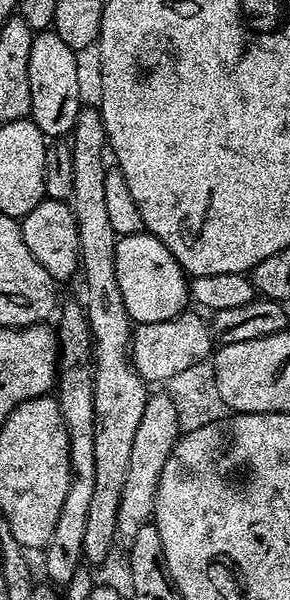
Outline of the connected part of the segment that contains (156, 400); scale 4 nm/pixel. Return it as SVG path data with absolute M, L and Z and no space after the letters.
M168 394L150 395L149 401L145 403L143 418L139 422L139 430L135 430L135 443L131 446L127 482L123 482L119 514L117 515L118 537L132 538L135 534L139 534L139 526L152 521L159 474L165 463L169 461L169 457L173 455L173 447L177 445L179 433L176 406L173 404L172 398Z

